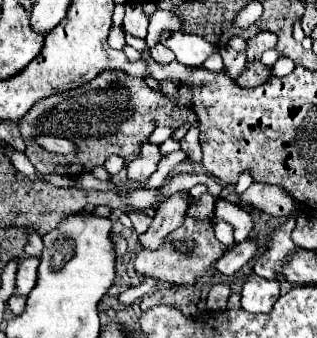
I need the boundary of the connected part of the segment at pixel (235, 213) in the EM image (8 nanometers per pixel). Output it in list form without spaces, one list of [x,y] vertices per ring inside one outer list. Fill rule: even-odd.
[[[216,200],[214,214],[216,214],[216,218],[224,218],[226,222],[230,222],[234,226],[234,240],[236,242],[244,242],[248,238],[248,232],[254,226],[250,214],[244,208],[240,208],[238,204],[226,202],[226,200]]]

